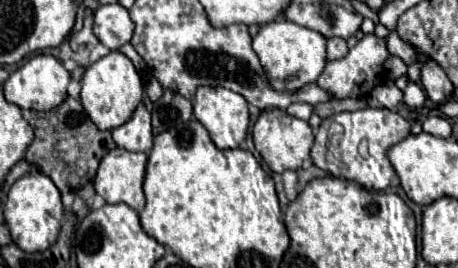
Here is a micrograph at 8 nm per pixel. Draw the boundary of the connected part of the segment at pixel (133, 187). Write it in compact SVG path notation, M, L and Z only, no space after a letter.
M124 148L110 150L98 168L94 188L108 204L128 204L132 210L144 208L144 176L146 176L146 152L130 152Z

